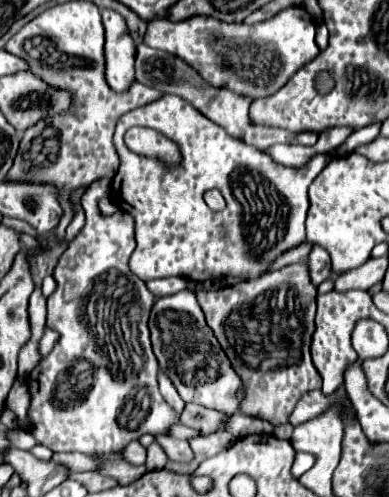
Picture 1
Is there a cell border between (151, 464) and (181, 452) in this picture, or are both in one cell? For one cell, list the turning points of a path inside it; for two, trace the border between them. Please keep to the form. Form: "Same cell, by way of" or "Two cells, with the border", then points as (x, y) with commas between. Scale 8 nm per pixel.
Two cells, with the border (155, 439), (159, 442), (159, 447), (162, 447), (163, 451), (166, 452), (166, 456), (168, 456), (169, 459)

